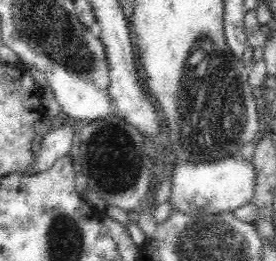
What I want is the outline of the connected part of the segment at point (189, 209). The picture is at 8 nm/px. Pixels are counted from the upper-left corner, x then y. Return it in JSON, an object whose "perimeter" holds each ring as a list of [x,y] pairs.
{"perimeter":[[[230,156],[214,162],[188,162],[182,164],[178,172],[178,164],[172,172],[172,182],[170,182],[170,208],[172,212],[182,212],[188,216],[214,216],[214,214],[234,214],[244,204],[250,204],[256,192],[256,170],[252,160],[244,160],[242,156]]]}

